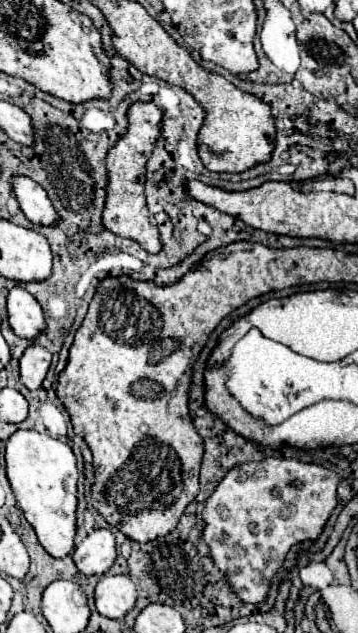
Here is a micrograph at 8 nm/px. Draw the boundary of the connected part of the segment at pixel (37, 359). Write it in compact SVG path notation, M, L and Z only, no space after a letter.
M37 343L29 345L19 359L19 375L21 375L23 385L29 391L39 389L47 375L49 365L51 365L51 353Z

